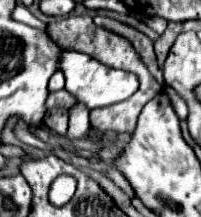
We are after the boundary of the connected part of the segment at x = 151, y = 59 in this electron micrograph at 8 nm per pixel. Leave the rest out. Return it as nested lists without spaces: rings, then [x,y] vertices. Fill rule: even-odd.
[[[94,16],[94,24],[106,28],[106,30],[110,30],[110,32],[116,32],[116,34],[120,34],[120,36],[126,36],[126,38],[132,42],[134,50],[138,50],[138,54],[142,56],[142,60],[144,60],[146,68],[150,70],[150,74],[164,86],[162,72],[160,72],[160,68],[158,68],[158,64],[156,64],[156,54],[154,54],[152,40],[150,40],[146,34],[142,34],[140,30],[136,30],[136,28],[132,28],[132,26],[128,26],[128,24],[122,24],[122,22],[118,22],[118,20],[106,18],[106,16]]]

